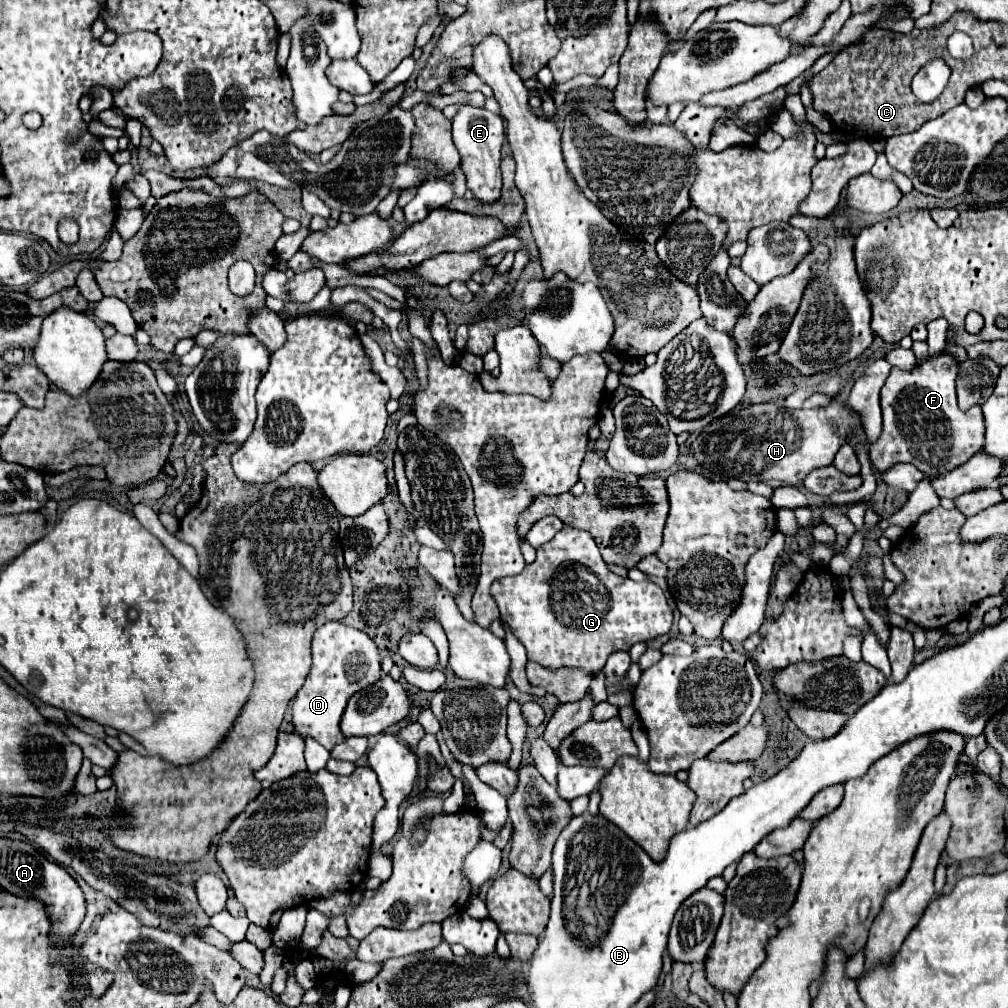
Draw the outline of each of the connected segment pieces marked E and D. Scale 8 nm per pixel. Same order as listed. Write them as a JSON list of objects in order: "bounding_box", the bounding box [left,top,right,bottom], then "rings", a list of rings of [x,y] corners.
[{"bounding_box":[452,105,504,205],"rings":[[[462,105],[456,117],[452,119],[452,137],[454,145],[460,151],[462,169],[466,175],[466,185],[474,193],[476,201],[488,205],[492,201],[500,201],[502,191],[502,173],[500,173],[500,151],[504,143],[504,121],[500,115],[494,115],[486,109]]]},{"bounding_box":[292,621,382,751],"rings":[[[330,621],[314,631],[312,659],[314,663],[310,675],[306,677],[306,683],[302,685],[298,695],[292,699],[292,721],[296,733],[300,733],[302,737],[312,737],[322,747],[332,751],[334,745],[346,741],[346,737],[340,733],[340,719],[348,699],[356,691],[380,681],[382,659],[378,647],[368,635],[340,621]]]}]

